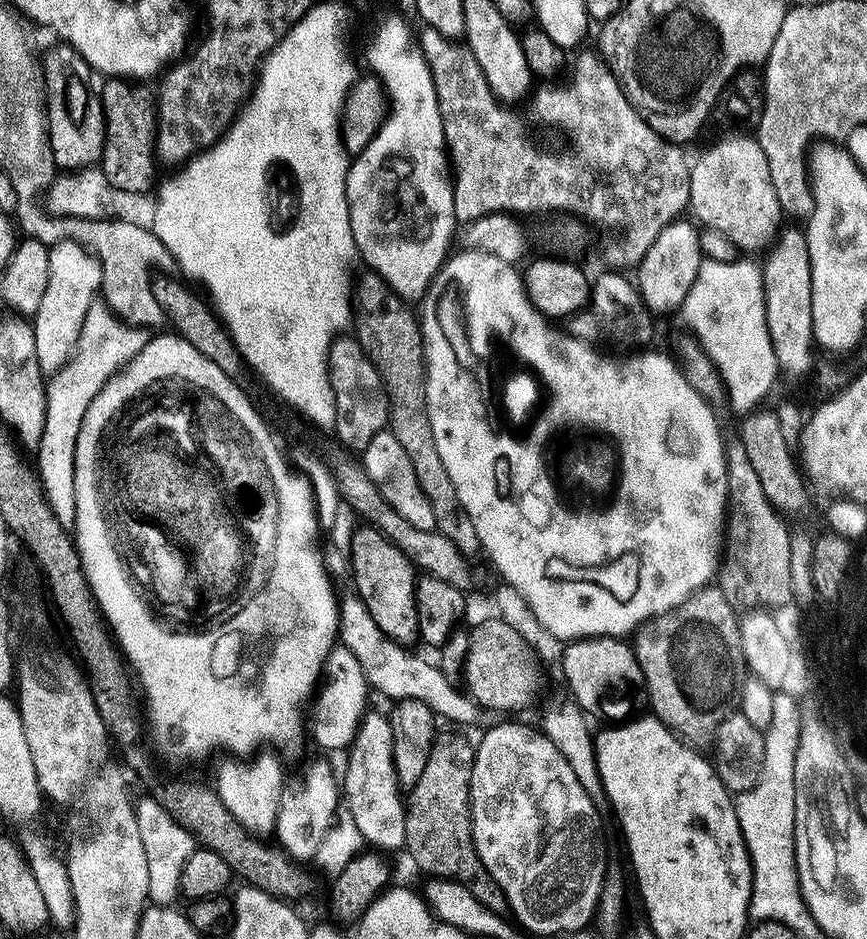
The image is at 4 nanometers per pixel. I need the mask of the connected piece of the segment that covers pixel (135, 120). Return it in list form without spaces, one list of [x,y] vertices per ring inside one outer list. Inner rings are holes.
[[[108,78],[99,89],[104,108],[104,154],[102,167],[109,185],[118,191],[151,193],[156,180],[156,101],[152,92],[140,82],[128,78]]]

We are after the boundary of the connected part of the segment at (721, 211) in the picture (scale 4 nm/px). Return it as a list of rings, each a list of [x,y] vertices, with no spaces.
[[[736,132],[733,136],[724,136],[720,141],[717,142],[713,148],[708,148],[700,157],[697,158],[696,162],[691,165],[691,172],[689,174],[690,180],[690,212],[693,217],[703,227],[713,228],[714,230],[719,230],[721,234],[726,234],[726,238],[730,238],[730,242],[734,242],[734,246],[737,250],[744,254],[756,254],[752,252],[763,253],[765,250],[768,250],[772,247],[773,241],[776,240],[778,233],[781,231],[782,224],[782,213],[780,210],[780,203],[778,202],[778,194],[774,194],[774,186],[770,182],[770,166],[766,166],[766,154],[762,154],[762,146],[756,140],[755,135],[748,134],[748,136],[743,136],[742,133]]]

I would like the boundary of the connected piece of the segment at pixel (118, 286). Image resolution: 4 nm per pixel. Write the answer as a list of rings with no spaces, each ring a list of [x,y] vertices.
[[[121,222],[114,224],[112,233],[108,236],[109,242],[113,244],[112,252],[99,257],[100,267],[104,270],[106,292],[108,288],[107,299],[111,301],[112,311],[129,326],[165,323],[164,311],[160,308],[158,298],[154,296],[152,289],[152,268],[173,267],[172,256],[166,250],[166,246],[162,246],[159,238],[152,233],[151,228],[139,228]]]

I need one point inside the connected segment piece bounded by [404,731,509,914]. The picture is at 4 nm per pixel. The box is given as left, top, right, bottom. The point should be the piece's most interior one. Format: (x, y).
(438, 814)

